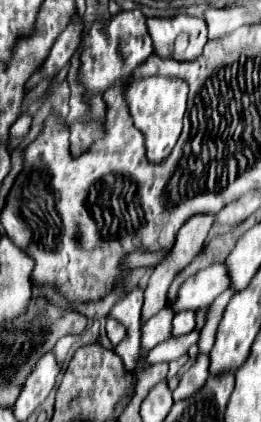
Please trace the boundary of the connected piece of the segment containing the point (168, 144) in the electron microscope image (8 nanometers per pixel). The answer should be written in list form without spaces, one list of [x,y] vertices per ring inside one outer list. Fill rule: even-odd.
[[[150,77],[144,81],[134,81],[134,85],[128,87],[126,101],[130,107],[130,115],[134,119],[136,129],[144,133],[146,156],[150,159],[150,163],[162,163],[176,145],[182,131],[186,95],[188,95],[188,85],[178,79]]]

